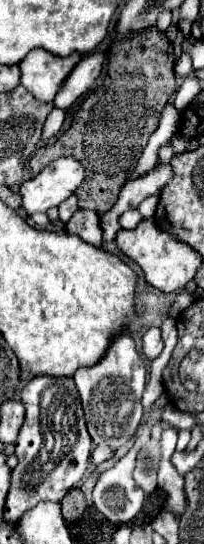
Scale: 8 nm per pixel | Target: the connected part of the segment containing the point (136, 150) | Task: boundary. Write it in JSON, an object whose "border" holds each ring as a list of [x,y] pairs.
{"border":[[[157,26],[145,28],[141,32],[131,32],[131,34],[123,36],[121,40],[117,40],[115,46],[109,50],[109,64],[107,64],[107,74],[105,74],[103,82],[99,84],[99,88],[95,88],[83,100],[81,108],[77,110],[77,114],[73,118],[71,128],[65,134],[61,134],[53,144],[45,144],[43,148],[39,148],[35,152],[35,156],[31,158],[31,170],[35,174],[39,174],[55,158],[75,156],[79,162],[85,164],[85,170],[87,170],[87,176],[85,176],[81,188],[75,192],[79,196],[79,208],[95,208],[101,214],[111,210],[113,204],[117,202],[121,186],[127,182],[139,156],[143,154],[143,148],[145,148],[149,136],[157,130],[163,106],[167,102],[171,102],[171,98],[175,94],[173,66],[175,66],[173,44],[167,40],[167,36],[163,32],[157,30]]]}

